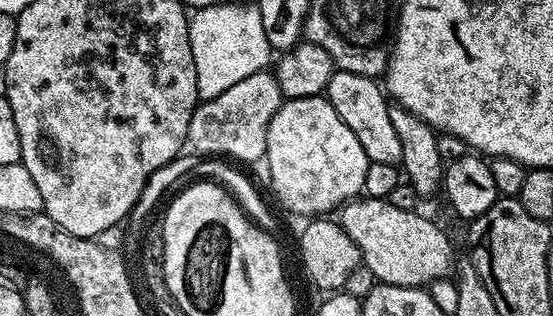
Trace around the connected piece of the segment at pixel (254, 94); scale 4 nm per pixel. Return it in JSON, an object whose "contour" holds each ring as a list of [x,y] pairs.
{"contour":[[[273,72],[253,73],[248,75],[248,79],[240,79],[240,83],[228,87],[228,91],[196,106],[188,123],[186,140],[189,148],[202,153],[198,155],[213,155],[223,159],[235,157],[238,161],[261,162],[266,156],[268,127],[283,100]]]}

